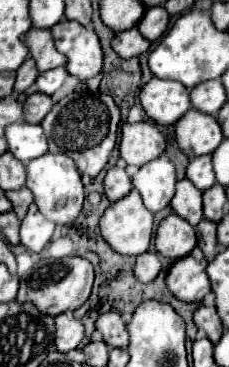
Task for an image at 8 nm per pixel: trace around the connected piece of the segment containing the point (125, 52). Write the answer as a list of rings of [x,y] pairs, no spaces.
[[[131,28],[131,30],[115,34],[111,46],[121,58],[133,58],[133,56],[141,56],[143,52],[147,52],[151,42],[139,32],[139,28]]]

